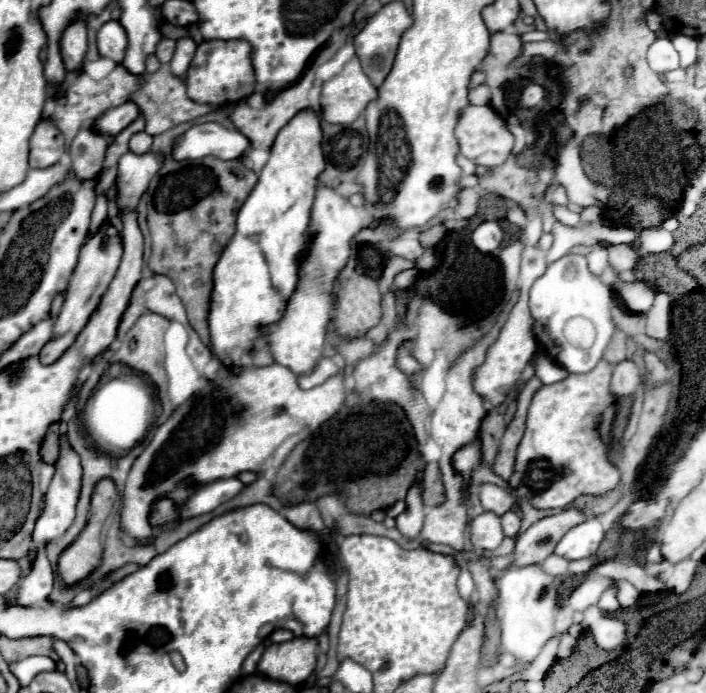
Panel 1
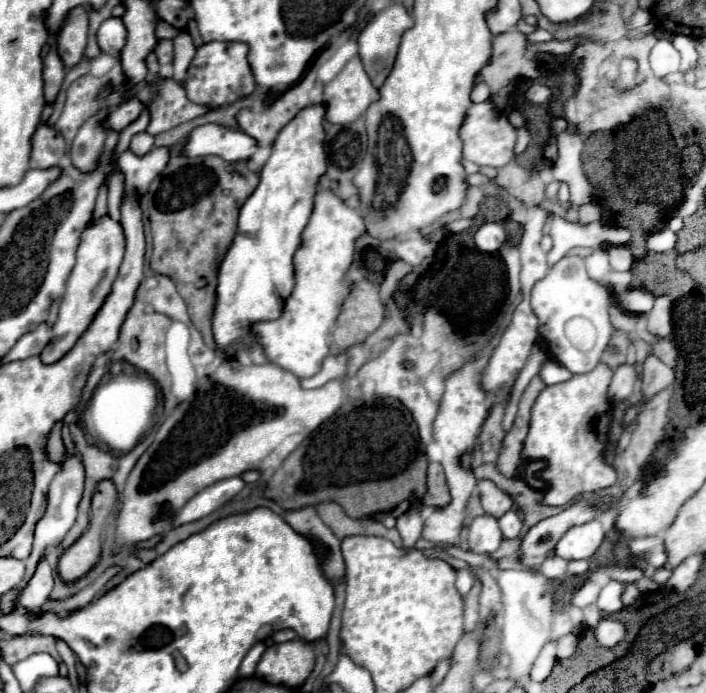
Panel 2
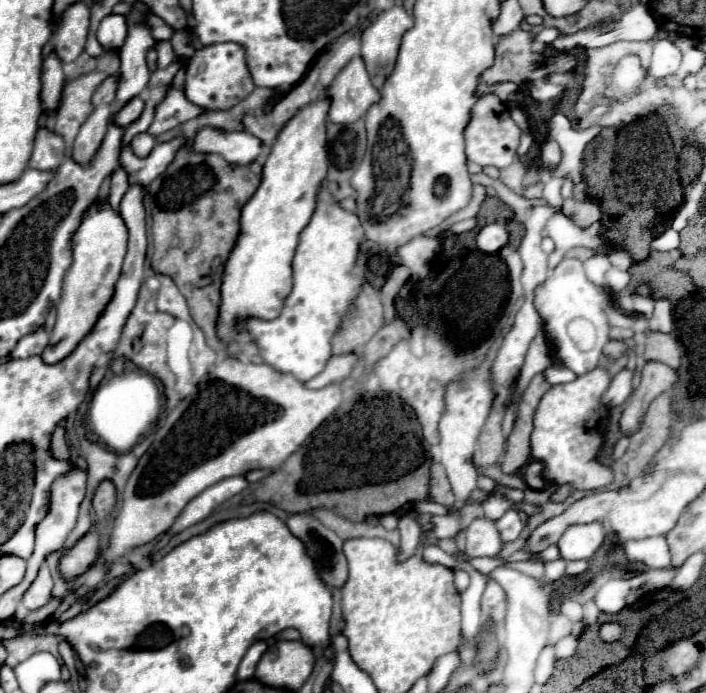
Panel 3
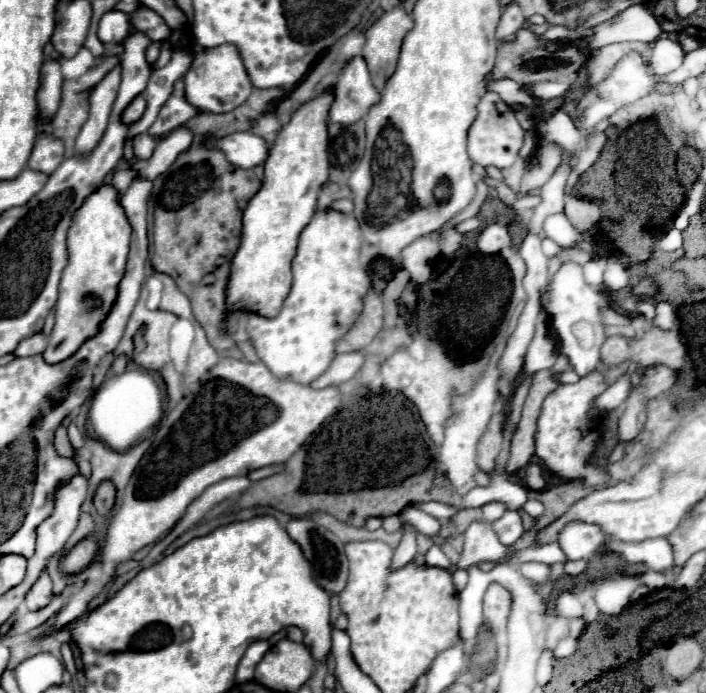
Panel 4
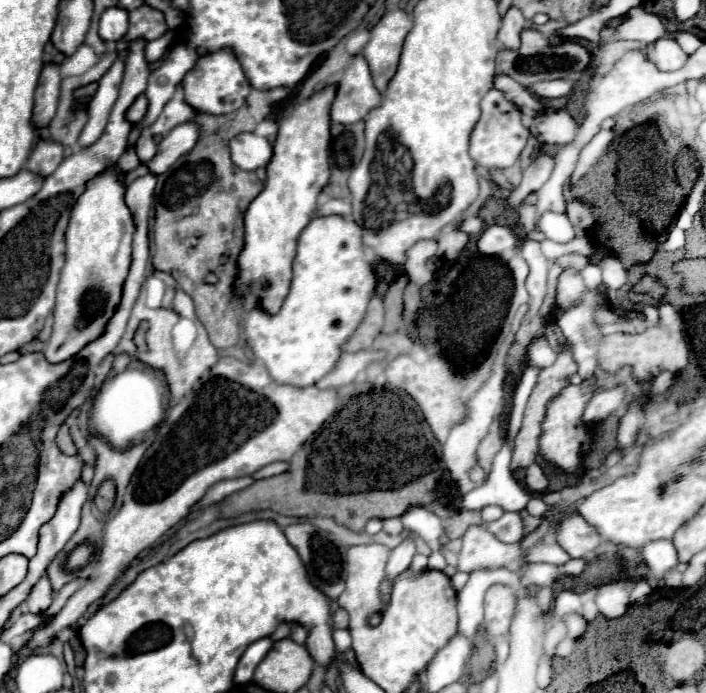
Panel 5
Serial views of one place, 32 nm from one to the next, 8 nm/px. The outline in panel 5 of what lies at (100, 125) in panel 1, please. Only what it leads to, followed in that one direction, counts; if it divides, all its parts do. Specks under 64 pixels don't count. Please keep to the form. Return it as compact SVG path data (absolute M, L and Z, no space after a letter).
M140 94L140 96L136 98L136 102L132 104L132 108L126 112L126 116L128 116L128 120L134 124L134 122L140 122L140 120L146 116L146 110L148 110L148 100L146 100L144 94Z

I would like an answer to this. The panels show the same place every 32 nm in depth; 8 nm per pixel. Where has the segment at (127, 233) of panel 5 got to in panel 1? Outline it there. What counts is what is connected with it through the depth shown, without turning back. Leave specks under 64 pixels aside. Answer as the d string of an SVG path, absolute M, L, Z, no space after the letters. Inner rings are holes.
M106 222L106 230L96 230L94 234L90 234L86 238L86 242L82 244L80 248L80 254L78 254L78 264L70 276L70 282L68 282L68 288L66 288L66 296L64 296L64 304L60 308L60 314L58 314L58 324L54 326L54 338L42 348L40 352L40 362L42 364L52 364L56 362L76 340L76 336L82 332L84 324L88 324L92 312L98 308L100 304L100 296L104 296L104 292L108 290L108 284L112 282L116 270L118 270L118 264L122 260L122 238L120 238L120 232L118 228L112 224L112 222ZM66 320L68 320L68 330L66 330ZM62 326L64 332L56 332L56 328Z

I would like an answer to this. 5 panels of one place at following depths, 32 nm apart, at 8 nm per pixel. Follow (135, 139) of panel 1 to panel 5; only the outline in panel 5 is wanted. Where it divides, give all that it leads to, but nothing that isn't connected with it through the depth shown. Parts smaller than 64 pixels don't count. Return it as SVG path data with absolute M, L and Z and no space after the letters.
M142 134L138 138L138 142L136 142L136 154L138 154L140 162L150 162L154 158L156 144L154 144L154 140L152 140L150 134Z

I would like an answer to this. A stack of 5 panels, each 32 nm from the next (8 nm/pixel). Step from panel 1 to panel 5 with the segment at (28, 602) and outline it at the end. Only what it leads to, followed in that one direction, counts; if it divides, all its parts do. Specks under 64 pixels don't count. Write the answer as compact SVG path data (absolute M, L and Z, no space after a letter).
M44 576L30 592L28 600L26 600L26 606L32 614L42 614L48 610L48 606L52 604L52 586L50 586L50 580L48 576Z

